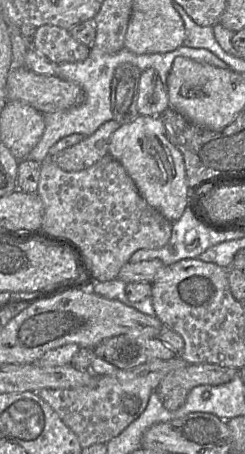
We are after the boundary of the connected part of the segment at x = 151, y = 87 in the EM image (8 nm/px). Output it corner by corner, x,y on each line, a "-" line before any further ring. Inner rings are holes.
147,68
141,71
137,108
140,115
159,117
170,107
168,91
155,69

